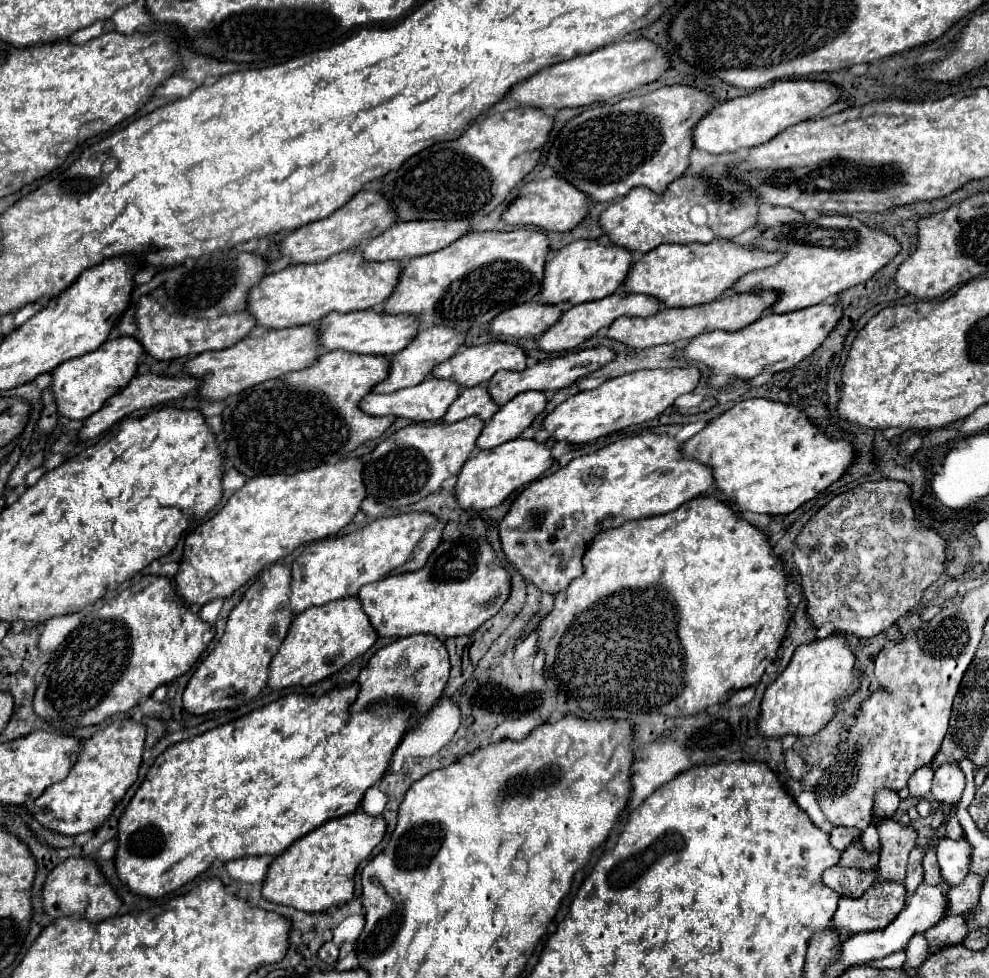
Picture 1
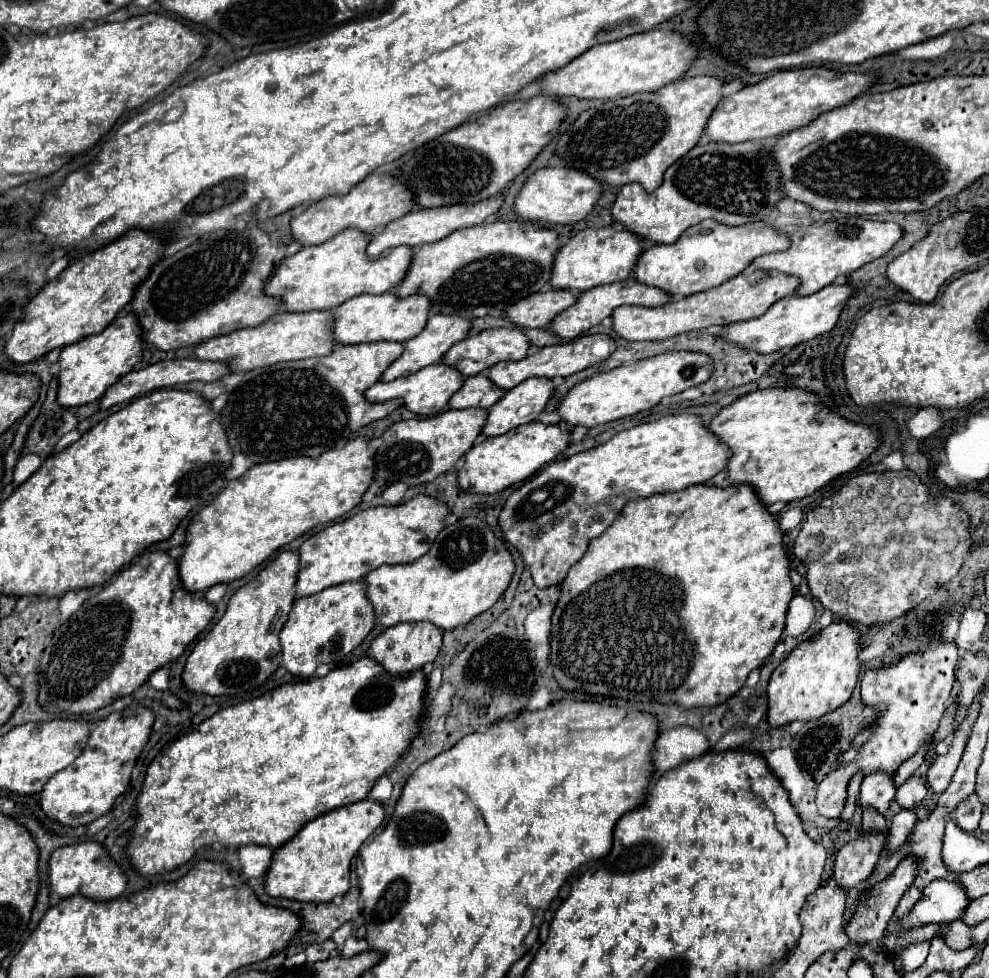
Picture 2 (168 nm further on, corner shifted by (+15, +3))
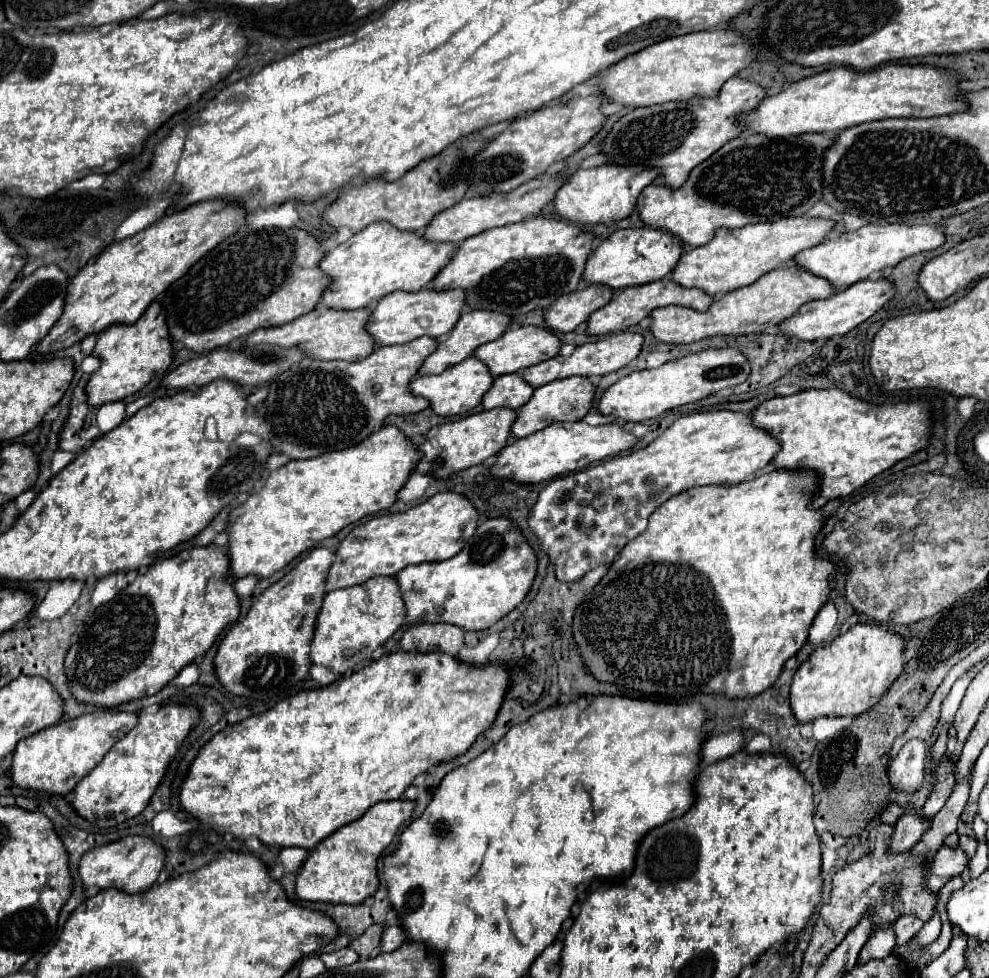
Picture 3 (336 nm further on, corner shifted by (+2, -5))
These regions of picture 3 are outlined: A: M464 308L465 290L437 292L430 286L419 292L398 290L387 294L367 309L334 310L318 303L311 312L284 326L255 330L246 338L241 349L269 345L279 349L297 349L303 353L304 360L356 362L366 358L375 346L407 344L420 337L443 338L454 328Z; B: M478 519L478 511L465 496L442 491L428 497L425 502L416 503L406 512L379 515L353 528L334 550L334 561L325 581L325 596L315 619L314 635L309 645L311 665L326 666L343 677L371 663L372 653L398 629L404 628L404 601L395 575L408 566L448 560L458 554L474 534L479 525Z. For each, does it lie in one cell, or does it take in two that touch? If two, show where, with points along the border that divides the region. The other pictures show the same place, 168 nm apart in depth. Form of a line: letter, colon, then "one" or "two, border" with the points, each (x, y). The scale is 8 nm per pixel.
A: two, border (370, 308), (364, 330), (376, 345)
B: two, border (394, 577), (378, 575), (371, 577), (361, 584), (341, 587), (325, 593)

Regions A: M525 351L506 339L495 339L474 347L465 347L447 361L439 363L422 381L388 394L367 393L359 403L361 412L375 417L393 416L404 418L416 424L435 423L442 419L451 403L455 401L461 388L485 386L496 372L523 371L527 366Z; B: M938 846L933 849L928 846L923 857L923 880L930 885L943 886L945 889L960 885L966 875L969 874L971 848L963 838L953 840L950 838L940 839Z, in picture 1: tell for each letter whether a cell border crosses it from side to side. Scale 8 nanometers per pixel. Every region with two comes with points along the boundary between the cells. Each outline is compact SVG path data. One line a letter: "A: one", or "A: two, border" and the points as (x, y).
A: two, border (429, 376), (452, 380), (461, 387)
B: two, border (934, 849), (938, 867), (941, 885)

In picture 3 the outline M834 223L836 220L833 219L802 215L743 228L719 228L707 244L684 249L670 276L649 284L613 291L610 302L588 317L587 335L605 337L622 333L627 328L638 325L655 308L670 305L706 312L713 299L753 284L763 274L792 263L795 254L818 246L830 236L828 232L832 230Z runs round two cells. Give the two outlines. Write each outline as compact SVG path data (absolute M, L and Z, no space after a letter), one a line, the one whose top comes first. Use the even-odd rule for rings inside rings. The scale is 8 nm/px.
M806 215L786 217L777 222L764 222L743 228L719 228L712 240L697 248L684 249L673 268L670 277L683 288L698 288L718 299L727 292L733 292L756 282L763 274L792 263L795 254L807 248L814 248L825 241L836 220L812 218Z
M665 276L662 280L657 280L656 282L613 291L610 302L592 312L590 317L588 317L586 332L589 336L601 337L613 335L613 333L622 333L627 328L638 325L655 308L673 305L691 308L697 310L697 312L706 312L712 302L712 297L708 296L704 291L698 288L683 288L683 286L675 284L670 276Z

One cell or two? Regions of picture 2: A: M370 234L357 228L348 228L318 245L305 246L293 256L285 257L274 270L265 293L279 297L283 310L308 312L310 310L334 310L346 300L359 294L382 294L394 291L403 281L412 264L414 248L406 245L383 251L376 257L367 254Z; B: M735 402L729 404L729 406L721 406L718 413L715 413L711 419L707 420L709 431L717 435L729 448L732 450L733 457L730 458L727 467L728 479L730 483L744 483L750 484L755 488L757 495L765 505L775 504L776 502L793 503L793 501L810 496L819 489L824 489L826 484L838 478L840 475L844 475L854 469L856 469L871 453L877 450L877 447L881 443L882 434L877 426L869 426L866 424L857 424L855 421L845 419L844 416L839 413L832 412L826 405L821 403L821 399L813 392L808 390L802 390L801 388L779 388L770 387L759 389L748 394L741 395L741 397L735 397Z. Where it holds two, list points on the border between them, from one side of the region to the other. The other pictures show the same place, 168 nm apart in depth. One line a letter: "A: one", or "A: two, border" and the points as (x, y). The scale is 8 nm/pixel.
A: one
B: one

